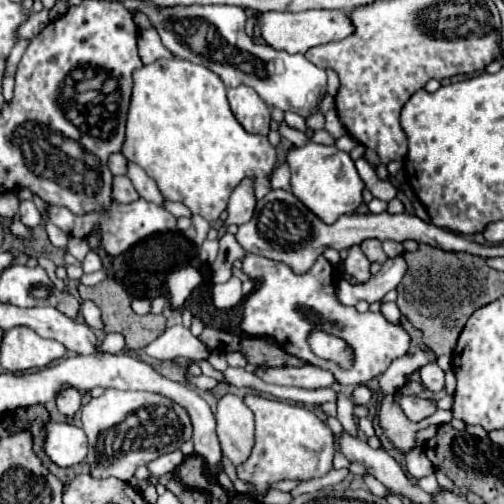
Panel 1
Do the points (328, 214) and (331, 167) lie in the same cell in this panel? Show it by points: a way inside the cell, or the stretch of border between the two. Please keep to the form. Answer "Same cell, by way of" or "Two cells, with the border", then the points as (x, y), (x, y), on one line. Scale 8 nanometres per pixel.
Same cell, by way of (328, 189)

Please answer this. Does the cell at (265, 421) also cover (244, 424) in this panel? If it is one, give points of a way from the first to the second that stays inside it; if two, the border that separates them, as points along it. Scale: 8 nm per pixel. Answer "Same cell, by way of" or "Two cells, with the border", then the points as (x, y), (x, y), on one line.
Two cells, with the border (235, 466), (246, 462), (251, 450), (255, 446), (255, 417), (252, 410), (244, 403), (243, 395)

